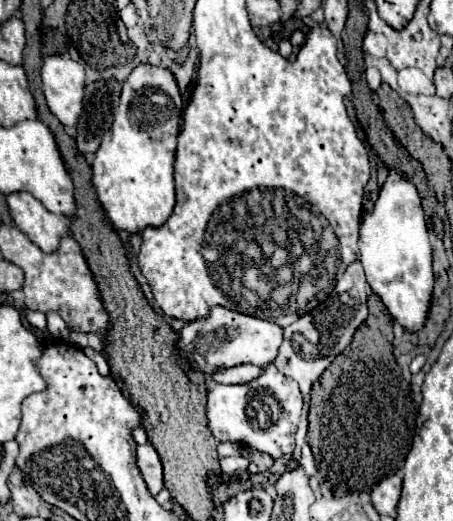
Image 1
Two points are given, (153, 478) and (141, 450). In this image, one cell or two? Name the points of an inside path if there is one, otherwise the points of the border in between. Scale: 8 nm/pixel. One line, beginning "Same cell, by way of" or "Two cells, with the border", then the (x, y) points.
Same cell, by way of (146, 471)

